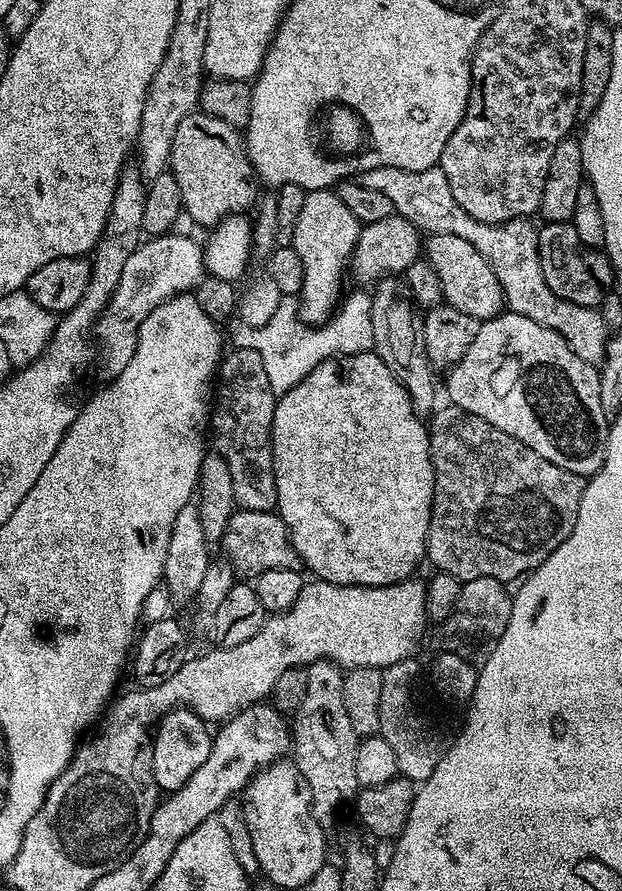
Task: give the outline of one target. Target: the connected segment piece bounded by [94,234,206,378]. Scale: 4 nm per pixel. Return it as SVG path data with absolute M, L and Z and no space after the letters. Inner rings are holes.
M167 234L145 239L130 254L126 266L122 269L122 278L118 278L118 290L104 307L104 313L96 321L95 339L98 341L98 368L114 378L126 370L134 350L138 346L138 330L146 318L158 307L165 304L171 296L188 294L204 279L204 249L201 241L191 240L188 236Z

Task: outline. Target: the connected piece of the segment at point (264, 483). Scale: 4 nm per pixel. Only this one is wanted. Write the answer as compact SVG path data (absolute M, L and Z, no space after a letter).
M232 348L221 359L214 384L214 411L210 416L210 440L226 460L233 482L235 507L270 512L276 508L276 483L272 457L272 423L278 399L272 391L262 354L258 350Z

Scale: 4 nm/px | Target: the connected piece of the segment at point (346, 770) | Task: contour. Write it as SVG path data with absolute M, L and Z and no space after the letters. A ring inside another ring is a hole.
M316 660L307 665L306 698L302 706L294 713L291 721L292 747L296 769L306 778L312 795L312 813L321 826L336 816L336 811L344 803L355 797L360 783L354 770L358 737L354 726L350 726L350 714L346 714L344 697L345 673L340 665L331 660ZM296 720L296 721L295 721Z

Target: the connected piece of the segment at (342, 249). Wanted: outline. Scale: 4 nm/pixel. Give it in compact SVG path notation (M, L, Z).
M317 188L305 195L302 214L298 214L298 222L294 226L291 247L298 250L298 258L302 258L302 270L306 270L298 299L300 315L309 324L323 324L337 311L342 300L340 287L344 284L344 276L346 280L361 227L360 221L354 218L354 214L350 214L335 191Z

